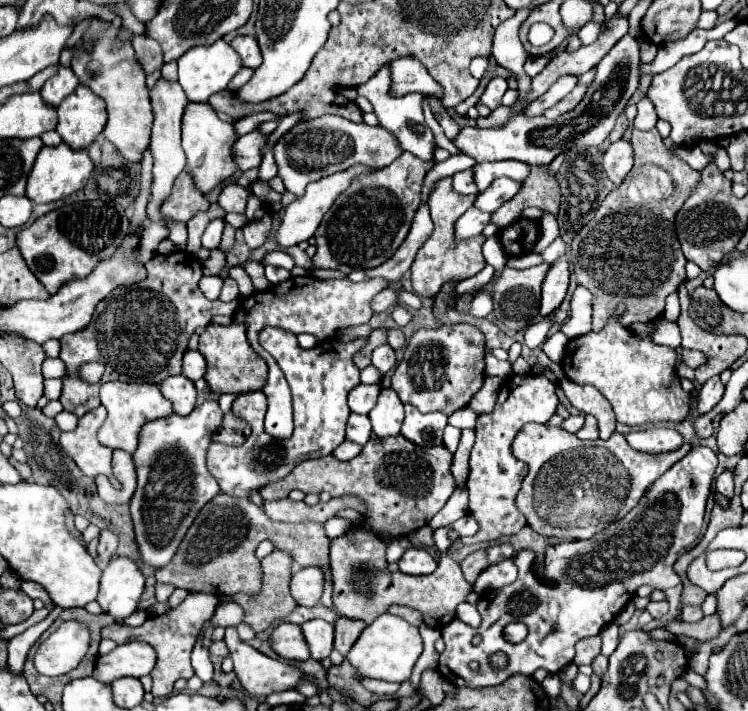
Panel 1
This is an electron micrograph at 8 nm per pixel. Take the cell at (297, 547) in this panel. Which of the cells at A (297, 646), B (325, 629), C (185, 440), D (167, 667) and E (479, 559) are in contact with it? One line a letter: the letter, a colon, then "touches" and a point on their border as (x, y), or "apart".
A: apart
B: apart
C: touches (187, 531)
D: touches (206, 592)
E: apart

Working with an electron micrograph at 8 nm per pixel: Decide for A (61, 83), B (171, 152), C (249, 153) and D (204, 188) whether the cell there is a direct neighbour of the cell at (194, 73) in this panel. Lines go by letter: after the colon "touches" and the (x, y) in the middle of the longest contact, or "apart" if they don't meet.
A: apart
B: touches (183, 90)
C: apart
D: touches (198, 102)

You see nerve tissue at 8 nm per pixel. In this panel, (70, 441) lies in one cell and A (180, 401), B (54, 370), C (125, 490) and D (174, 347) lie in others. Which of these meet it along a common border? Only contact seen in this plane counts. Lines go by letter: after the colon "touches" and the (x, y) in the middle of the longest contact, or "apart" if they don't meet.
A: apart
B: apart
C: touches (110, 467)
D: touches (90, 411)

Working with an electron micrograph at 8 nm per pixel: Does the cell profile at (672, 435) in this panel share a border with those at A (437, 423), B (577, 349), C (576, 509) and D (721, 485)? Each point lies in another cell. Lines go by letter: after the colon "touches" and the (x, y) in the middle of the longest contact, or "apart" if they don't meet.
A: apart
B: touches (649, 425)
C: touches (647, 452)
D: apart

